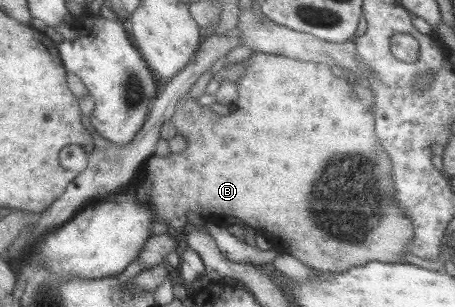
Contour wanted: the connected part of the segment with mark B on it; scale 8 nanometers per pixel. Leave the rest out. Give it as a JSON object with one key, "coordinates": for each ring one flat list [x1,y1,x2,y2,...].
{"coordinates":[[253,52,246,59,234,61,241,62,242,74,233,82,236,87,237,99,233,102,240,112,230,114,230,122,226,122,226,116,220,116,212,112,207,105,199,105,195,98,185,94,174,106,174,114,170,120,176,132,187,138,186,148,182,152,170,153,168,157,150,156,146,160,143,174,148,174,152,179,152,189,149,205,152,208,156,220,166,222,172,228,184,228,186,212,190,210,198,213,205,221,218,226,246,225,250,226,262,236,269,238,275,251,291,254,296,260,316,271,342,272,353,266,362,266,365,262,378,260,378,262,398,262,403,254,408,253,406,245,413,237,413,226,409,218,398,210,394,202,394,184,390,178,390,158,382,152,382,146,378,146,378,138,374,134,374,116,372,110,368,110,358,96,352,94,352,84,344,82,351,80,345,74,341,74,327,64,315,62,300,62,299,59,291,59,275,54]]}

